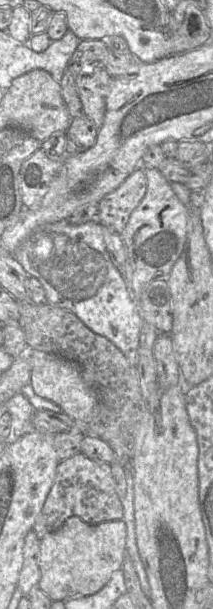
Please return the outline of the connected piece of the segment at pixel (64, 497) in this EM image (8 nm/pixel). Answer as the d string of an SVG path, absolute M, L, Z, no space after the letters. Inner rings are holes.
M79 452L58 464L53 485L35 521L33 530L41 539L60 528L72 516L77 516L88 524L99 524L121 520L123 515L124 509L116 493L111 464L94 461Z

